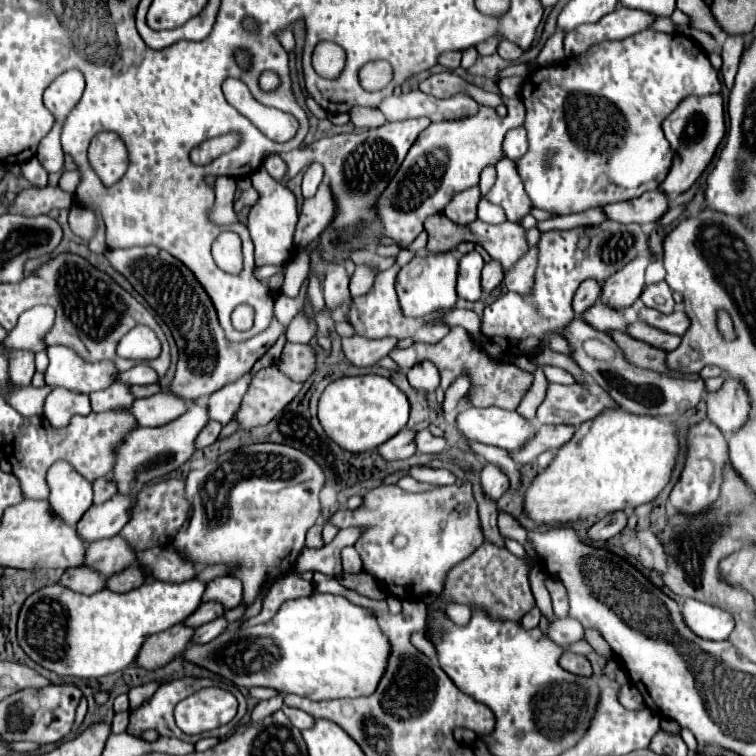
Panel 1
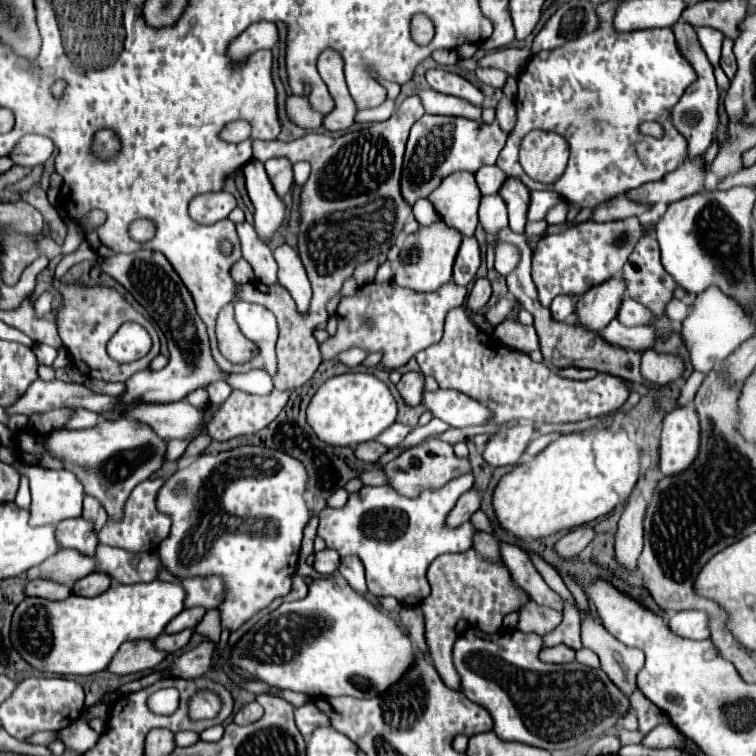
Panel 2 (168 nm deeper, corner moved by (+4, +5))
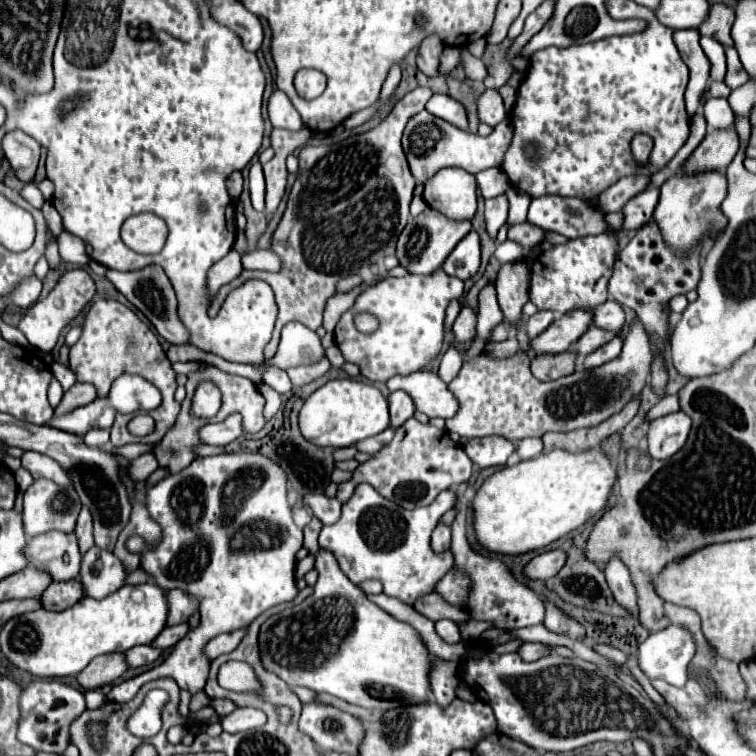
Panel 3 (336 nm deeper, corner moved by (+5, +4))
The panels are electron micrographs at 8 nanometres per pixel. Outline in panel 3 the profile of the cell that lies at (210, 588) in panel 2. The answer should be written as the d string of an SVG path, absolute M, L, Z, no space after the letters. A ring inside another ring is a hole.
M169 590L167 602L171 602L171 606L169 606L171 614L167 616L167 626L187 622L189 616L199 608L199 604L195 600L191 600L183 590Z

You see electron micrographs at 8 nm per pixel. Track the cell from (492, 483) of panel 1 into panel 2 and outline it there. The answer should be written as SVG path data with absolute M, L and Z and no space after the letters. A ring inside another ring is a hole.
M474 485L468 493L464 493L462 497L460 497L460 501L456 503L456 507L450 511L450 515L448 515L448 525L460 525L460 523L464 523L464 521L468 521L478 509L480 509L480 501L482 501L482 497L480 497L480 489Z

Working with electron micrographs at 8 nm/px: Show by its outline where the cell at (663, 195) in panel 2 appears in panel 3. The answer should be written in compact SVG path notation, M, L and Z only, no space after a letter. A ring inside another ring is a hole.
M733 126L723 130L709 130L697 150L689 156L683 170L685 172L703 172L703 170L721 170L725 172L733 156L739 150L739 136Z

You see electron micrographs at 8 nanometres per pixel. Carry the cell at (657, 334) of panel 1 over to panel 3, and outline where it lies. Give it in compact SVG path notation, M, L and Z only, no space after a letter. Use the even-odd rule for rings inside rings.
M589 326L587 332L579 338L579 342L575 342L575 352L579 356L587 356L591 354L593 350L601 348L603 344L607 344L615 334L613 332L607 332L607 330L601 330L597 326Z

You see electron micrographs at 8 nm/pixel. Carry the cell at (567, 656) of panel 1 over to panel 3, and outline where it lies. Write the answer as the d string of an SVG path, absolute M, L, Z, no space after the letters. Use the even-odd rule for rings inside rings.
M523 642L517 650L517 654L525 660L525 662L535 662L539 660L541 656L547 656L551 650L549 646L543 646L543 644L537 644L537 642Z

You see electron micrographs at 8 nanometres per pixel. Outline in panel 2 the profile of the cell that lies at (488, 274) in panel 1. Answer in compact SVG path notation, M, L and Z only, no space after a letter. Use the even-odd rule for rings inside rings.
M478 277L474 281L474 287L468 295L468 301L466 301L466 307L472 311L472 313L478 313L488 301L490 301L490 295L492 295L492 287L490 287L490 281L486 277Z

